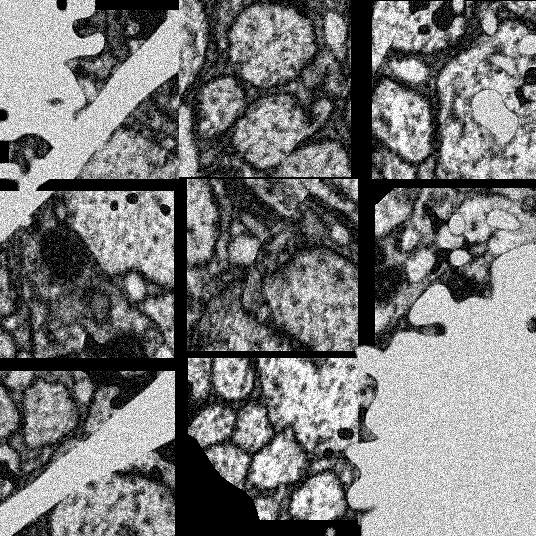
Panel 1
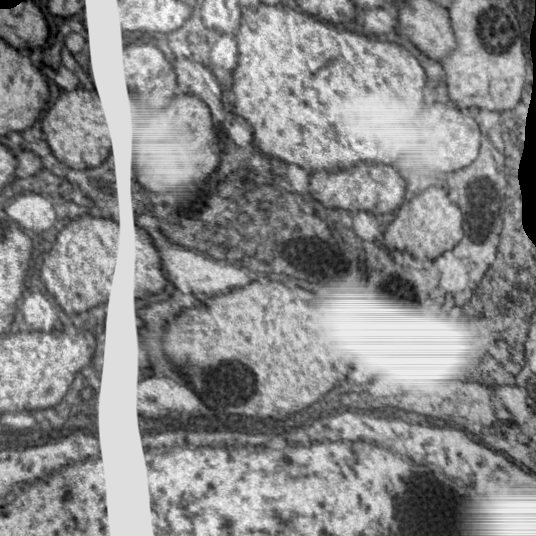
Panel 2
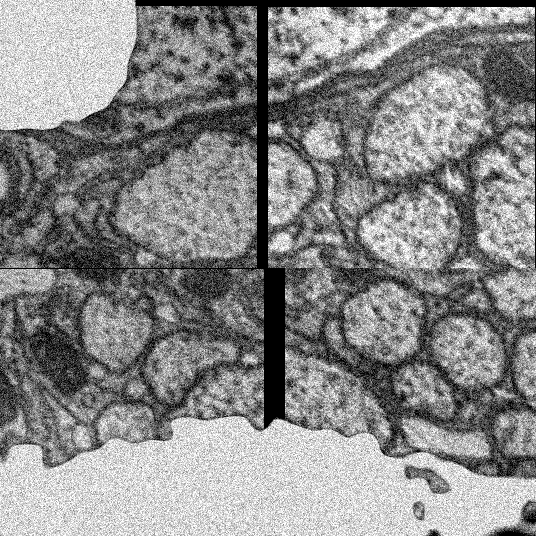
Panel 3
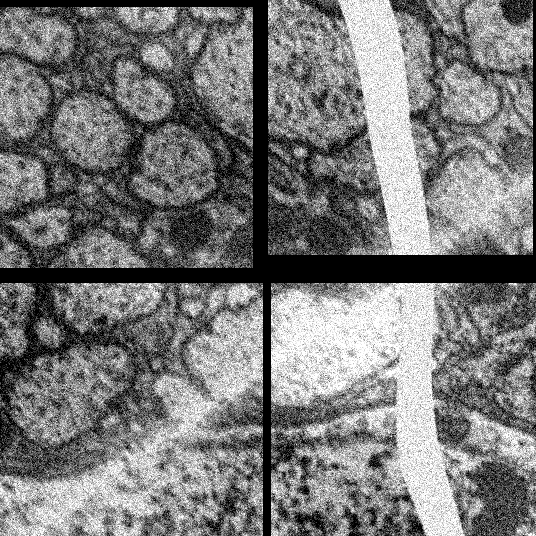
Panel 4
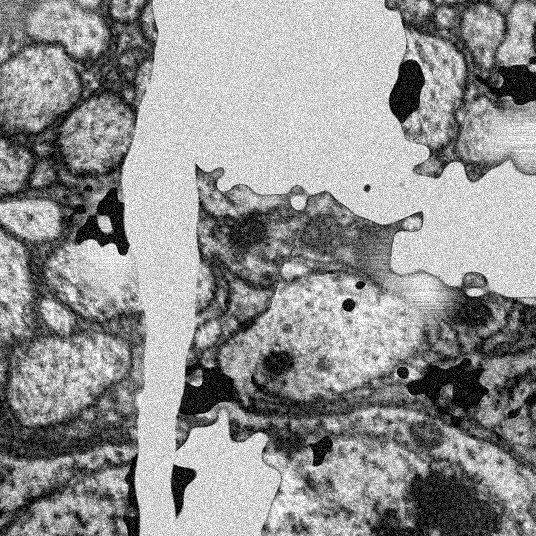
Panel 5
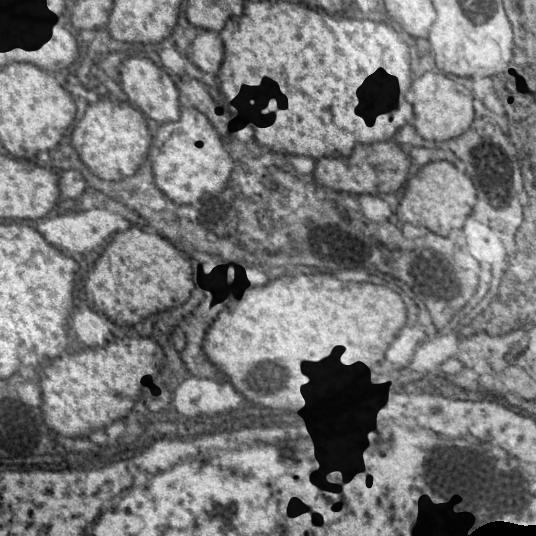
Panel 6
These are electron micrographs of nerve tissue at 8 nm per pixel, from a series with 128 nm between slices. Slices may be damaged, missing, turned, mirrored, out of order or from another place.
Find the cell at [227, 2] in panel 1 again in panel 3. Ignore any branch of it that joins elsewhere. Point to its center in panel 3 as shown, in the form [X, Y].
[336, 345]

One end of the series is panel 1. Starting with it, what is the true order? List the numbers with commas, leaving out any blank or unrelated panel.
1, 3, 4, 5, 6, 2

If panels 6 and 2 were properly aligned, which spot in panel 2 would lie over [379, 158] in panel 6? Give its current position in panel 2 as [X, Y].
[382, 179]

